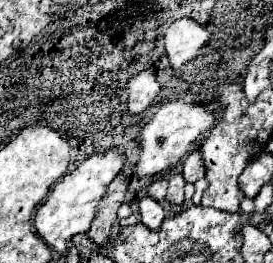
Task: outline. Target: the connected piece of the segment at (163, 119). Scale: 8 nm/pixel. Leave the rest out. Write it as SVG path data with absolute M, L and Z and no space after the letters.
M165 103L153 119L141 127L141 139L139 139L139 159L133 165L133 177L151 177L157 175L169 167L175 167L181 157L191 149L191 145L211 127L215 125L215 115L205 109L199 103Z

